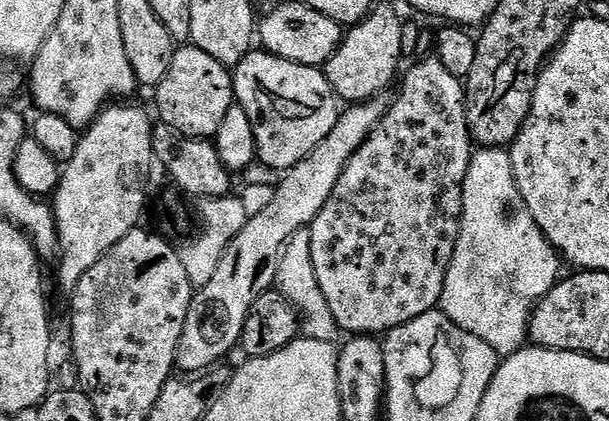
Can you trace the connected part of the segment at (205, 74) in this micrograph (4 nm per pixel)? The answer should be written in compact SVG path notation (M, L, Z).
M194 46L176 47L175 57L169 66L169 74L154 89L155 104L159 107L158 119L183 136L213 138L225 122L225 114L236 103L235 82L232 69L217 58L205 54Z

